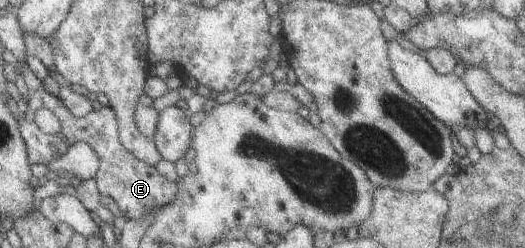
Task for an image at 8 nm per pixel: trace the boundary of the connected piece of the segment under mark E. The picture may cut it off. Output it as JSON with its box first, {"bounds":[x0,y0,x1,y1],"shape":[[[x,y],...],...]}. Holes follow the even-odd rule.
{"bounds":[16,63,177,219],"shape":[[[16,63],[17,71],[22,75],[28,89],[27,112],[22,119],[18,118],[18,129],[26,145],[28,161],[44,163],[48,165],[52,160],[60,159],[76,142],[88,143],[99,157],[99,170],[96,171],[95,180],[101,196],[106,195],[114,199],[120,211],[124,213],[124,219],[144,219],[146,215],[152,215],[152,211],[170,203],[177,193],[175,182],[166,179],[156,171],[156,167],[136,159],[120,143],[118,123],[114,111],[110,106],[102,106],[98,111],[92,110],[84,117],[72,115],[64,102],[44,89],[43,81],[36,78],[28,63]],[[48,108],[60,120],[61,129],[58,133],[48,134],[40,131],[34,123],[34,116],[38,109]]]}

